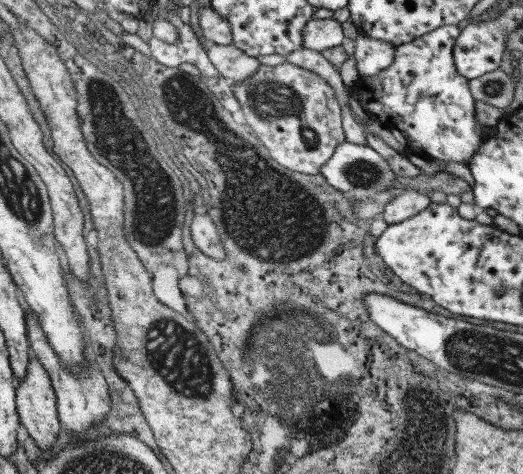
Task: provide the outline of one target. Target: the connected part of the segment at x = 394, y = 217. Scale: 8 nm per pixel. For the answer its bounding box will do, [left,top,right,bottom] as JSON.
[381,189,431,225]

